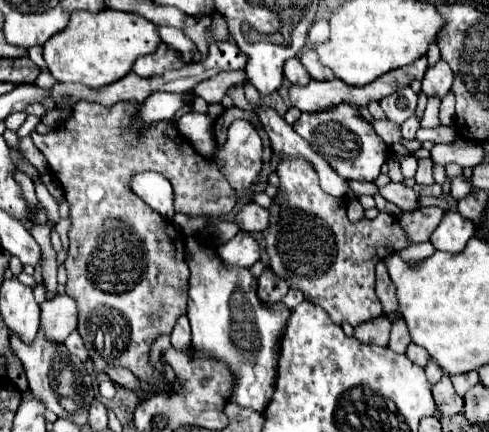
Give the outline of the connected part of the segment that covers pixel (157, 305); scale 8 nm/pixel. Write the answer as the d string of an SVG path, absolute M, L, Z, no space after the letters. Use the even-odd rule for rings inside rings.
M79 100L67 120L63 120L49 134L33 132L31 138L35 146L43 152L49 162L49 168L57 176L57 180L65 190L65 198L71 208L71 248L65 260L67 266L67 292L77 298L79 304L79 334L89 350L93 364L105 372L107 368L127 368L139 380L155 386L159 390L169 390L165 382L165 374L159 372L151 360L151 344L161 334L171 334L177 318L187 310L187 290L189 290L189 266L185 260L185 245L181 234L173 224L161 218L151 206L148 206L129 188L129 178L133 170L151 170L165 176L175 192L175 210L187 216L207 216L219 218L229 214L235 206L235 192L231 190L225 176L217 170L217 166L209 164L203 156L191 152L193 146L179 134L175 124L161 122L161 126L153 126L149 130L149 138L145 138L145 146L125 146L121 138L117 138L117 126L121 126L121 118L133 110L131 102L117 102L113 106L103 106L97 102Z

